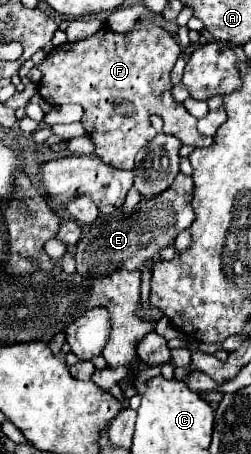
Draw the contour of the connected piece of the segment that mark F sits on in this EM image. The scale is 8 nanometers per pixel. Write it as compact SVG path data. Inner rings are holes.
M137 23L135 29L125 35L101 29L89 39L63 43L45 57L39 65L43 71L39 95L51 105L83 105L85 115L81 123L95 141L95 155L117 169L131 171L137 151L155 137L155 129L149 121L151 115L159 115L163 119L163 133L181 139L183 145L213 145L213 137L197 131L197 119L189 115L185 105L171 99L169 73L181 53L183 49L177 41L155 23Z

